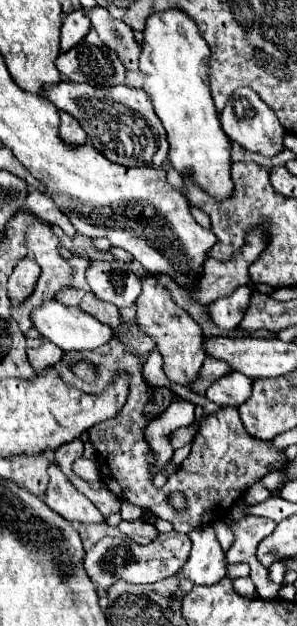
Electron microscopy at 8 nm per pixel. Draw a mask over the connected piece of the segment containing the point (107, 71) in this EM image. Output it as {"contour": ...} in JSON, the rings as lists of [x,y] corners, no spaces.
{"contour":[[[91,29],[83,43],[67,53],[61,53],[55,61],[61,75],[65,75],[73,83],[91,83],[99,87],[111,87],[125,83],[125,67],[115,55],[109,51],[99,35]]]}

